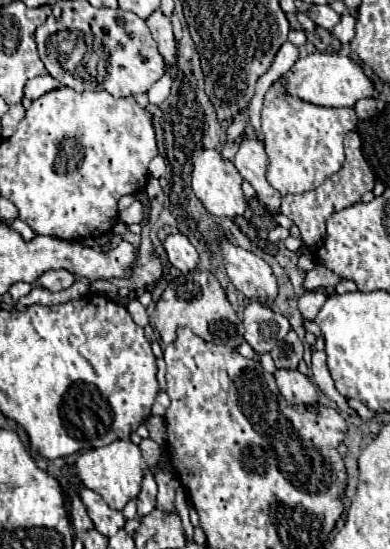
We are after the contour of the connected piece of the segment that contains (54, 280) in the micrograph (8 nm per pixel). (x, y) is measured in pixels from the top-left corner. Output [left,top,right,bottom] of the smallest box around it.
[35,269,75,291]

